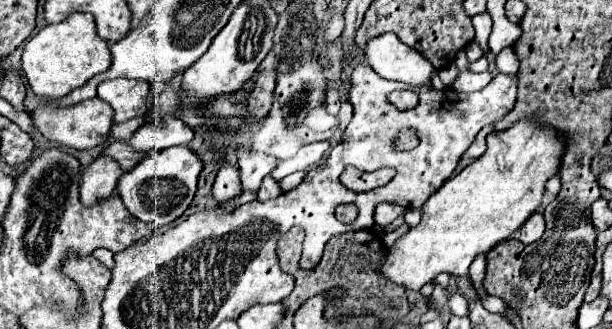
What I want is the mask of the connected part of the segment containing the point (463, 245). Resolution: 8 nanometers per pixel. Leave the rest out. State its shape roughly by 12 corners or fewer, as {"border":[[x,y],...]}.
{"border":[[519,121],[427,199],[379,273],[419,291],[513,235],[559,173]]}

